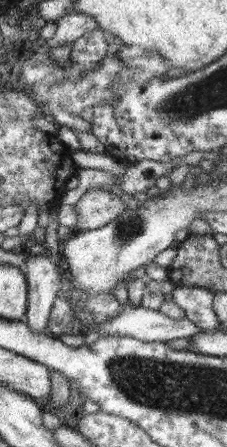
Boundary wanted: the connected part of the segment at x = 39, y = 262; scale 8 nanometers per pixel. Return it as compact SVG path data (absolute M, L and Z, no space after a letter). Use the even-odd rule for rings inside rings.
M25 250L27 259L22 266L27 270L27 309L24 321L34 332L44 333L44 329L48 327L52 305L58 298L56 292L62 290L62 275L47 252L34 256L27 251Z

